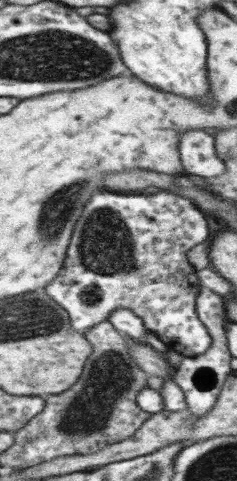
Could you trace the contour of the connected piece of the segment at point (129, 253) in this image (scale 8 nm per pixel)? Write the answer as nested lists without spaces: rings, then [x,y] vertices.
[[[105,189],[92,195],[80,217],[68,246],[67,261],[58,277],[45,287],[46,293],[71,317],[71,327],[85,334],[98,323],[108,321],[113,312],[129,308],[142,319],[147,330],[159,337],[161,348],[187,358],[205,354],[212,347],[212,335],[200,319],[196,307],[202,287],[200,279],[191,267],[192,262],[187,261],[187,251],[209,237],[203,213],[193,207],[189,199],[171,195],[167,190],[146,195]]]

